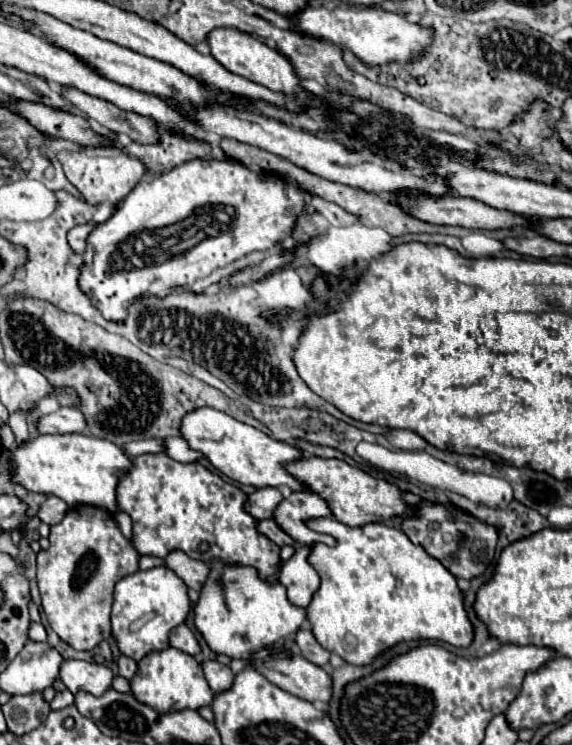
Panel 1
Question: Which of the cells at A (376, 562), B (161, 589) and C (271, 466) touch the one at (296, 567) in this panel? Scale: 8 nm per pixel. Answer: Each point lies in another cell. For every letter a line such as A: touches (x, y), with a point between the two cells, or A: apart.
A: touches (317, 572)
B: apart
C: apart

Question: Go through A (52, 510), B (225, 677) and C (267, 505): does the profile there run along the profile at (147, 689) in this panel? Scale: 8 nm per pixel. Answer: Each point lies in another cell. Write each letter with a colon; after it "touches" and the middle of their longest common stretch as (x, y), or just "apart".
A: apart
B: touches (207, 680)
C: apart

